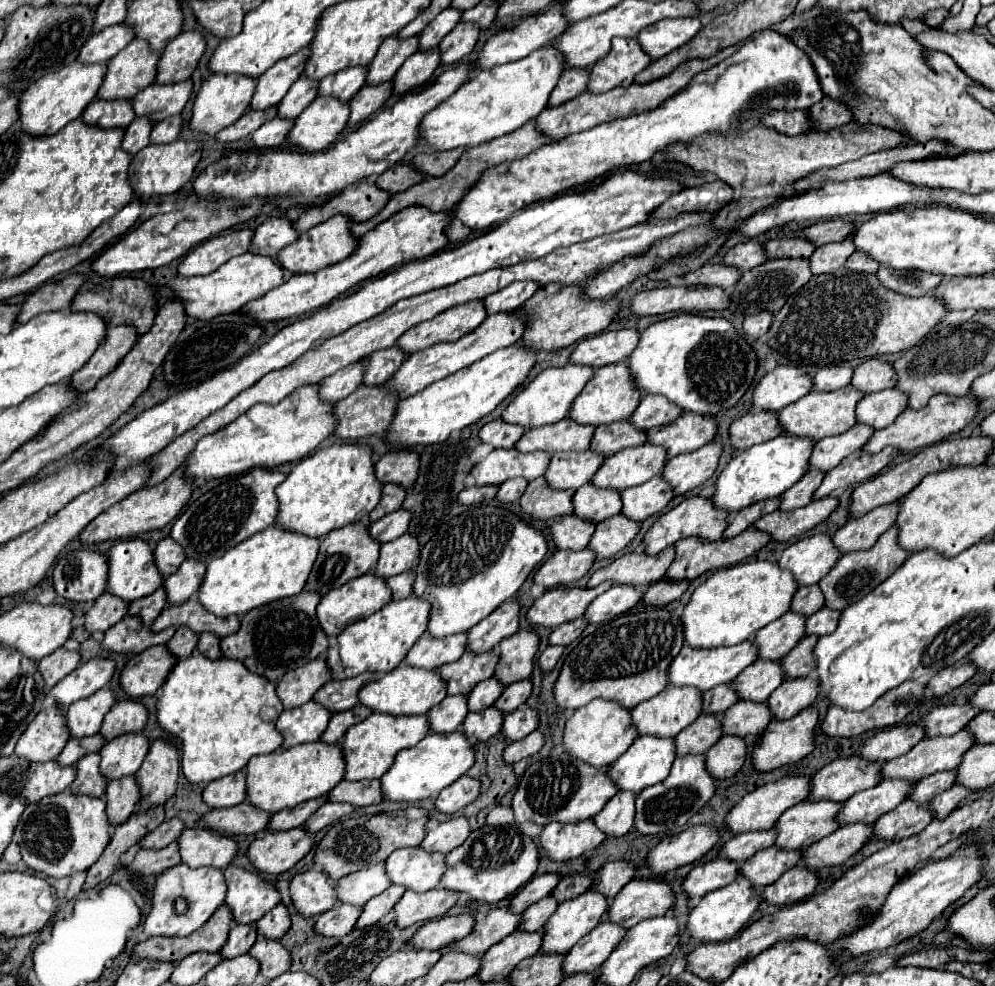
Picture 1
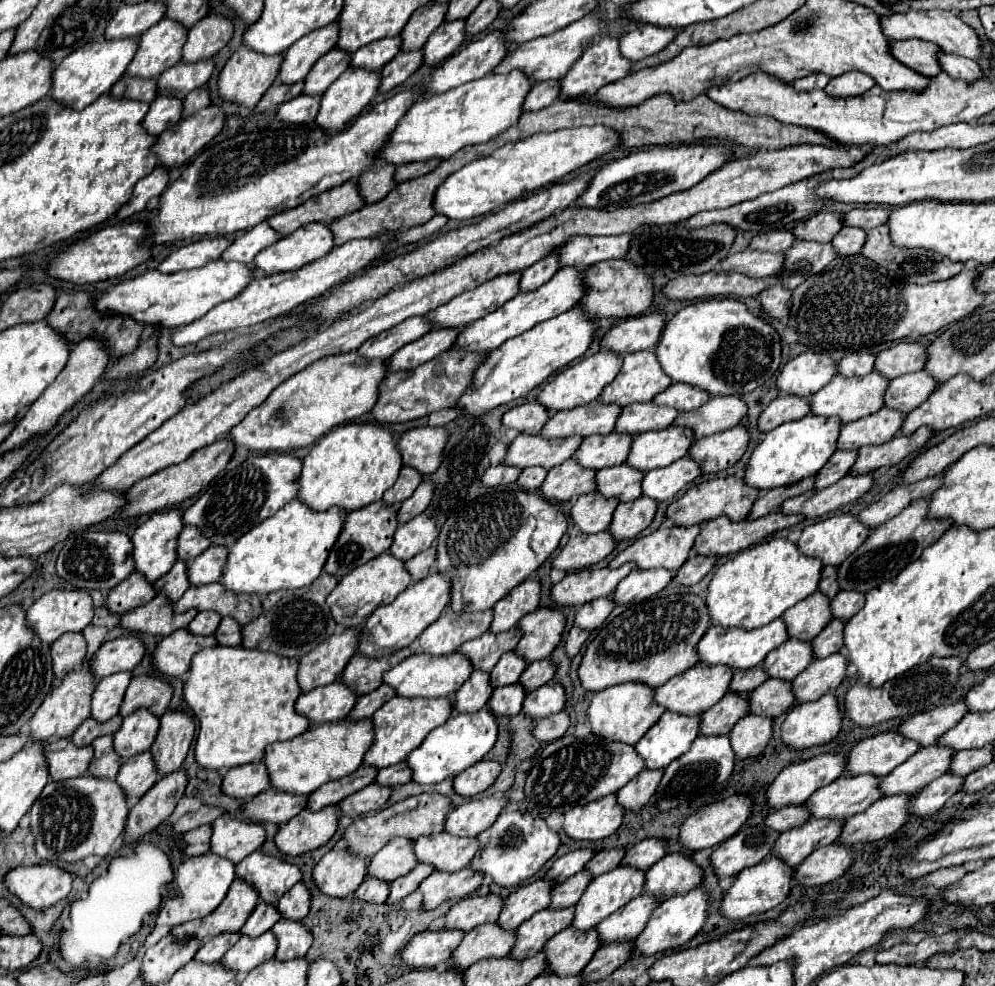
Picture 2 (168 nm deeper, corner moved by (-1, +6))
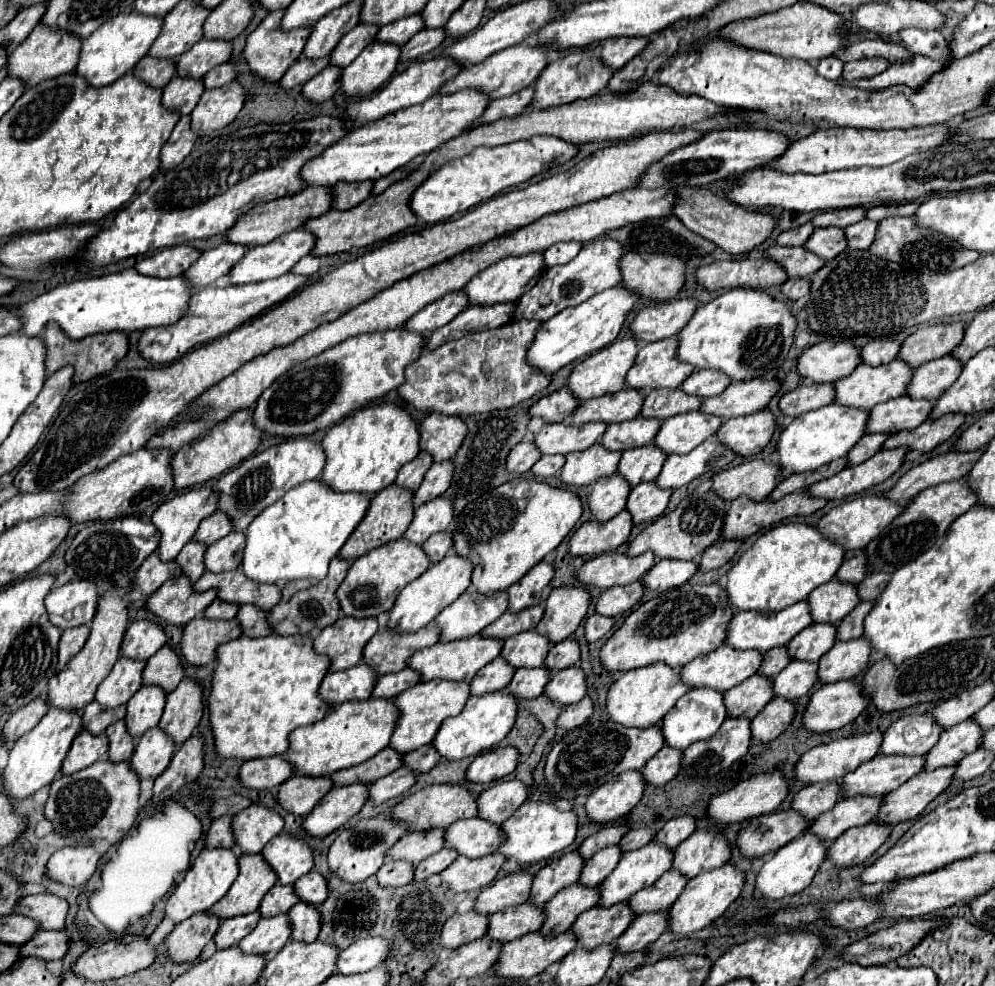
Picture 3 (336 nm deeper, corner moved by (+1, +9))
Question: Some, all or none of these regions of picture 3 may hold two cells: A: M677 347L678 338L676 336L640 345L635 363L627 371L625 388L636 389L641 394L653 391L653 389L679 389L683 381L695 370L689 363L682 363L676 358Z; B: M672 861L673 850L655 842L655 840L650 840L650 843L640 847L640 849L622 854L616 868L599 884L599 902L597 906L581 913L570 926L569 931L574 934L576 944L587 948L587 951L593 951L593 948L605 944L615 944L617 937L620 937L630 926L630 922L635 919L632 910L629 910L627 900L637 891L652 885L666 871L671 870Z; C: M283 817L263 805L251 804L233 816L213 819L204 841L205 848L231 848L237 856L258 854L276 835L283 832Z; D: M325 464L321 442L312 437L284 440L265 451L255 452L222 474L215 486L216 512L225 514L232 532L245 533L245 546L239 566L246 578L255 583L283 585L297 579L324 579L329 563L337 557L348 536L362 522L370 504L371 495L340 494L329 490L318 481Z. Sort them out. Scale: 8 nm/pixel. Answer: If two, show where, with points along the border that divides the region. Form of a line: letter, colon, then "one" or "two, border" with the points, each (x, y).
A: one
B: two, border (626, 900), (610, 905), (597, 906)
C: two, border (231, 816), (231, 832), (232, 847)
D: two, border (316, 478), (300, 482), (264, 508), (249, 523), (246, 527), (246, 532)

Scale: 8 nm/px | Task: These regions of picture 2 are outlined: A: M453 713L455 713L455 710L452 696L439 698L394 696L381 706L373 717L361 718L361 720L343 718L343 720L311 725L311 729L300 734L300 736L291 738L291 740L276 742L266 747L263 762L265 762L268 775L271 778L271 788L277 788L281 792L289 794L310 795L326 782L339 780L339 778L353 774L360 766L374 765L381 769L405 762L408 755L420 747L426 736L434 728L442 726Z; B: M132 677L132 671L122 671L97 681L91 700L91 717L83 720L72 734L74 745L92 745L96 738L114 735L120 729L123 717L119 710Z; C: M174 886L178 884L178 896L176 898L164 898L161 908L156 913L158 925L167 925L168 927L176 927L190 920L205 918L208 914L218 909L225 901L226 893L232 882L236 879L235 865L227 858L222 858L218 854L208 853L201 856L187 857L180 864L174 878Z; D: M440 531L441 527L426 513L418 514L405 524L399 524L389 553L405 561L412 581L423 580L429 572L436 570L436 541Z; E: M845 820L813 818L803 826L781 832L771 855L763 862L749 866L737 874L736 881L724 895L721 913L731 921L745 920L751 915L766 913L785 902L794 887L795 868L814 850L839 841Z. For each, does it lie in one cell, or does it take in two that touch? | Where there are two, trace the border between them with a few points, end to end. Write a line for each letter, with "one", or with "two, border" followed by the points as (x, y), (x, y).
A: two, border (373, 717), (374, 740), (363, 757), (363, 764)
B: two, border (118, 712), (104, 721), (91, 717)
C: one
D: two, border (435, 544), (433, 543), (425, 550), (416, 553), (405, 561)
E: two, border (771, 855), (777, 855), (794, 869)

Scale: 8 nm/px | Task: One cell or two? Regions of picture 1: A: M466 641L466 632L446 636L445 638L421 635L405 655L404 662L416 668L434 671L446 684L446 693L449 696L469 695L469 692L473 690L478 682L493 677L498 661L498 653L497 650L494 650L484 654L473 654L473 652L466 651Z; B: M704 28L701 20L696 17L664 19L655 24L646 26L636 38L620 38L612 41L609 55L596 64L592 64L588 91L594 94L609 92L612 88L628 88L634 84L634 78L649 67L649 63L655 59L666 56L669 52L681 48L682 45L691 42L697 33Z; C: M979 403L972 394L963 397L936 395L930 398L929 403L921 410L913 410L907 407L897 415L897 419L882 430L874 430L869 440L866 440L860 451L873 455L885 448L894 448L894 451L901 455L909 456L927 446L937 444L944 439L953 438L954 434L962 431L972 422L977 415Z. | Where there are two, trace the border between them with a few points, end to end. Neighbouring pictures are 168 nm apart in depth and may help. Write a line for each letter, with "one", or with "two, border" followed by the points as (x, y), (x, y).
A: two, border (466, 651), (457, 659), (444, 663), (434, 671)
B: two, border (635, 39), (639, 41), (641, 47), (653, 59)
C: one

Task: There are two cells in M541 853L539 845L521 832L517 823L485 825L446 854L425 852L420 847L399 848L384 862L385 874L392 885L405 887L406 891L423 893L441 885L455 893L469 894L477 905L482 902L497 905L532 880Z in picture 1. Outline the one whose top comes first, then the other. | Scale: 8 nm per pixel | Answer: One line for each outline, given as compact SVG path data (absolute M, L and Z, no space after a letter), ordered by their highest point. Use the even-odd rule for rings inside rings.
M517 823L511 825L485 825L472 831L461 846L446 853L445 872L442 873L440 885L455 893L469 894L471 900L477 905L482 902L497 905L501 900L511 898L521 887L526 886L529 880L532 880L535 871L538 869L541 853L539 845L525 832L521 832Z
M420 847L399 848L384 862L385 874L394 886L417 893L428 892L440 886L445 856L422 851Z

